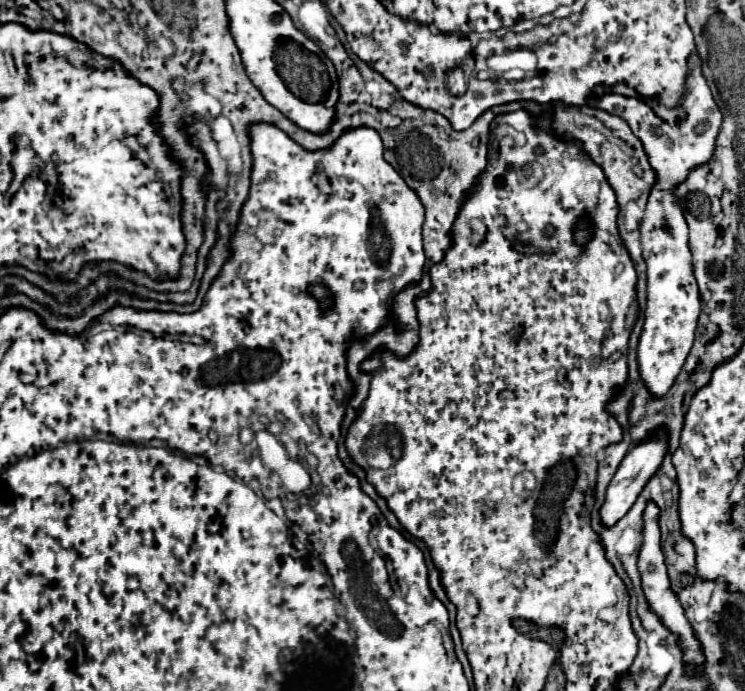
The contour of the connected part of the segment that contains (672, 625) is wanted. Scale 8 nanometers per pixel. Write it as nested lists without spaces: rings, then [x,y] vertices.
[[[649,503],[647,509],[645,509],[645,529],[643,529],[643,547],[639,551],[639,571],[641,571],[641,577],[643,577],[643,591],[645,591],[645,597],[651,605],[651,609],[661,617],[661,621],[671,629],[675,631],[679,637],[681,637],[681,645],[683,645],[683,651],[685,651],[685,661],[687,661],[687,667],[689,669],[695,669],[699,665],[703,665],[703,653],[699,649],[699,643],[695,641],[695,633],[691,633],[691,625],[687,625],[687,617],[683,613],[683,607],[677,599],[677,595],[671,591],[671,585],[669,585],[669,577],[667,577],[667,569],[665,569],[665,563],[663,563],[663,551],[661,551],[661,545],[659,545],[659,539],[661,539],[661,533],[659,533],[659,523],[657,523],[657,517],[659,517],[659,507],[655,503]]]

